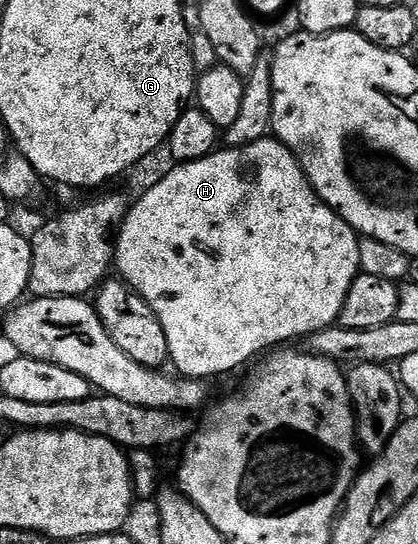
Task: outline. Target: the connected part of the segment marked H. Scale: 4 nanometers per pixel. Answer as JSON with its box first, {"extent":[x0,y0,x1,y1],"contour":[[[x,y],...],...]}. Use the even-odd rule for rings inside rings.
{"extent":[113,136,360,380],"contour":[[[273,136],[256,140],[256,144],[232,146],[215,149],[213,154],[204,156],[195,162],[184,162],[173,167],[155,186],[150,186],[138,198],[138,203],[126,211],[126,218],[118,230],[114,244],[113,269],[118,270],[117,277],[141,296],[150,310],[160,320],[164,336],[168,336],[170,362],[183,378],[201,378],[211,380],[217,374],[230,374],[241,368],[245,362],[253,363],[259,356],[265,355],[271,348],[290,344],[293,338],[305,339],[317,330],[327,330],[337,323],[348,288],[352,280],[360,273],[359,235],[332,209],[312,188],[308,176],[296,156],[285,144]]]}

